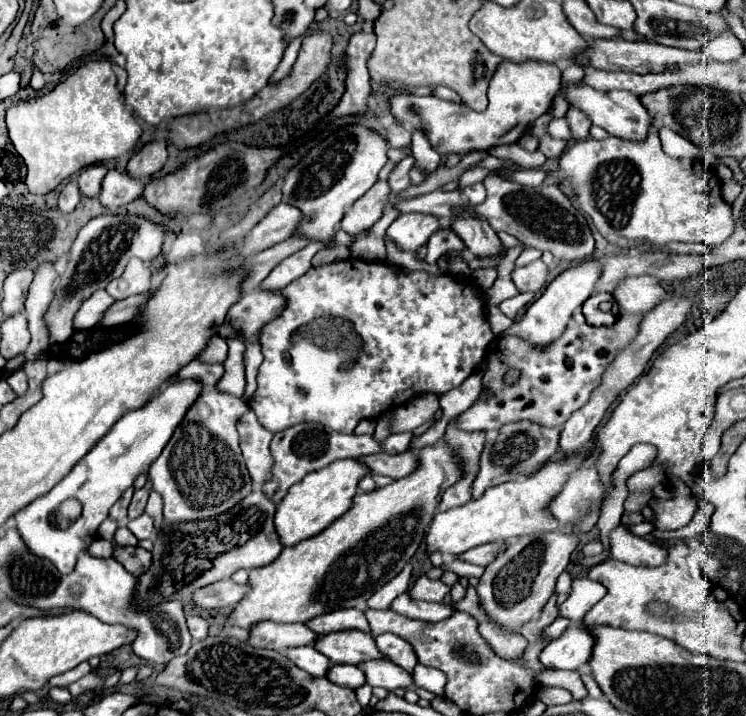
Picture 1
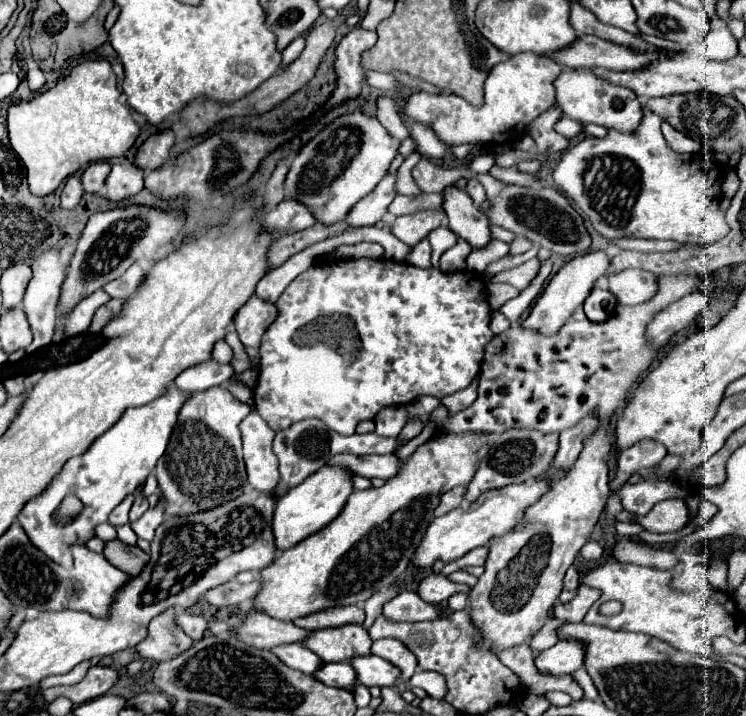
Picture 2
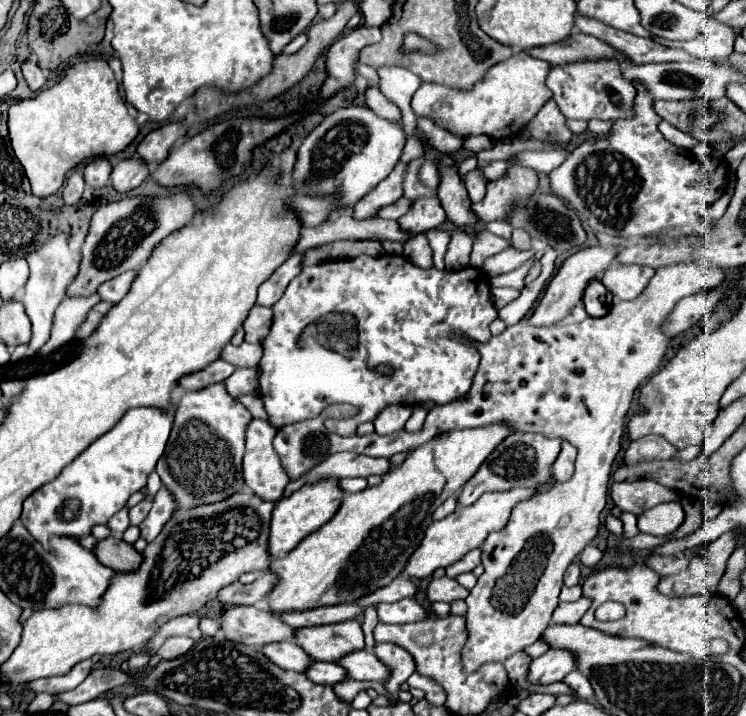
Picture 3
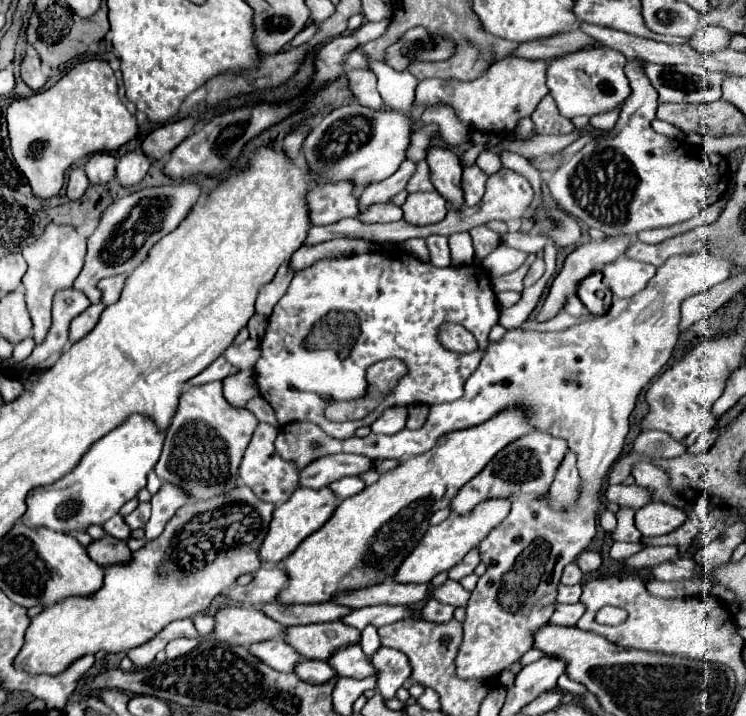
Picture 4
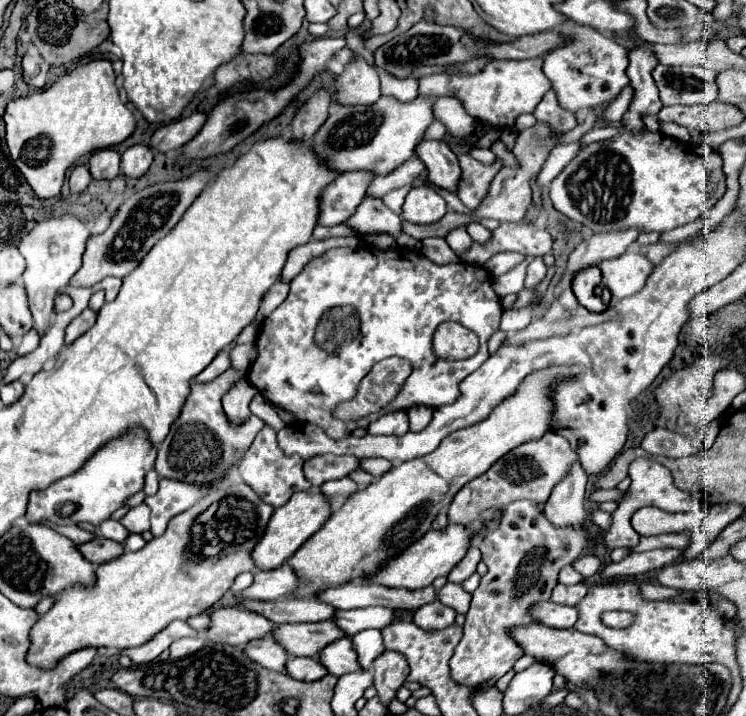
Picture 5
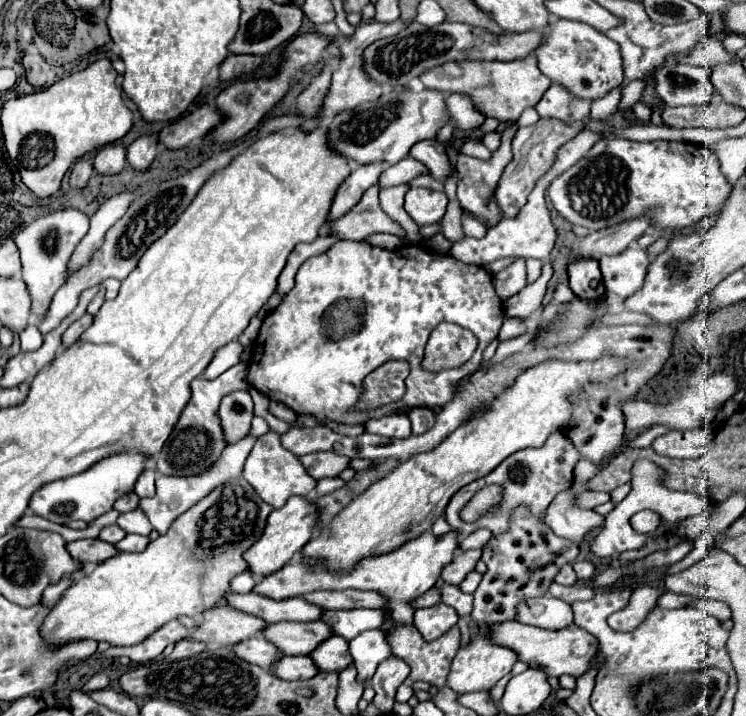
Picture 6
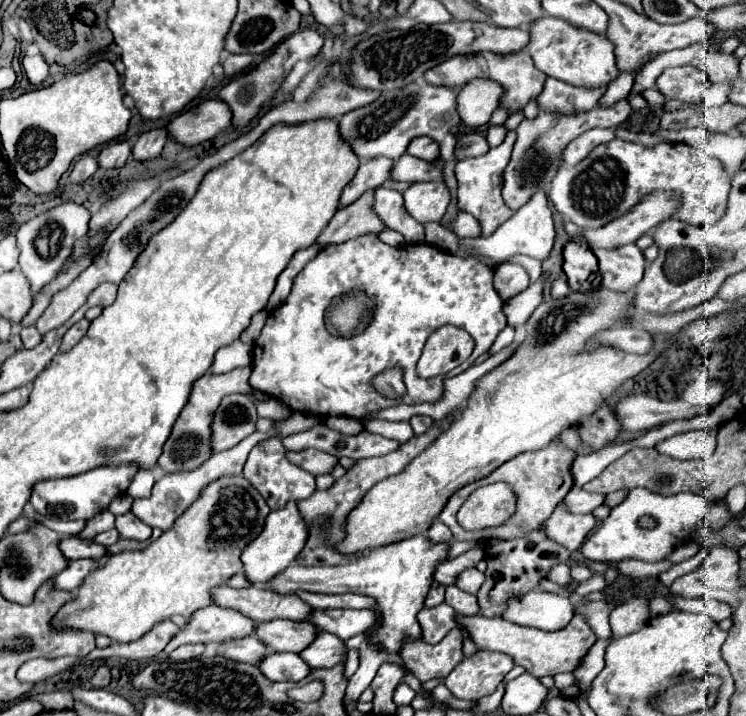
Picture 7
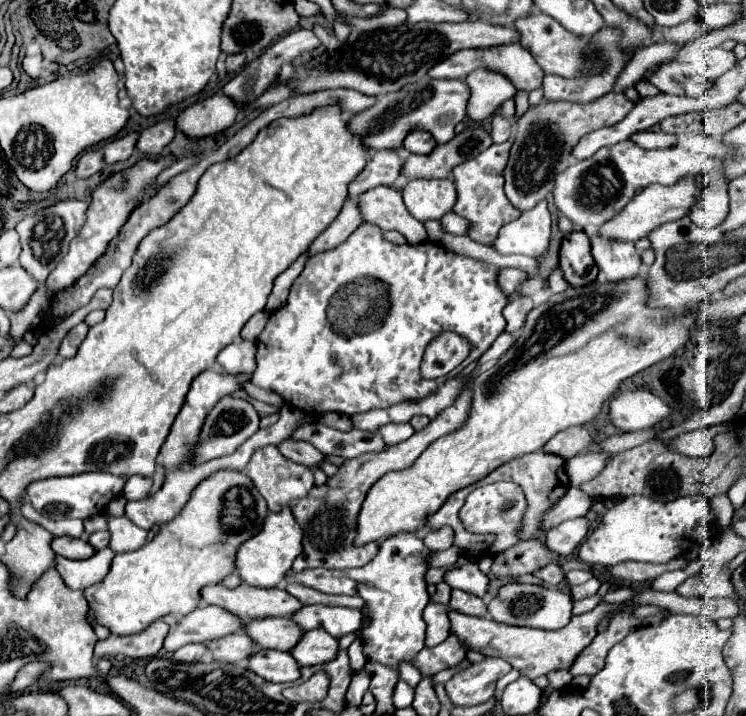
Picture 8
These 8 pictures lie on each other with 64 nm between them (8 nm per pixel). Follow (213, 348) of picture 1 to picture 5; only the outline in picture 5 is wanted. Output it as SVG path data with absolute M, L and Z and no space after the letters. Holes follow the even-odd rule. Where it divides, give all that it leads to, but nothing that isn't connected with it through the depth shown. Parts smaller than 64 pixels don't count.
M236 344L230 350L230 358L232 358L232 366L234 368L248 370L250 364L254 362L254 358L256 358L256 348L254 348L254 344L242 344L242 346Z

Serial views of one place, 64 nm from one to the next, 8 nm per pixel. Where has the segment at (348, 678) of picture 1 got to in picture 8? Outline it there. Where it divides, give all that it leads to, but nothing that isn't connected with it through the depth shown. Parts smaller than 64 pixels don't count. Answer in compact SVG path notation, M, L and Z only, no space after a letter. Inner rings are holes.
M258 650L248 658L250 672L256 672L268 682L294 682L300 676L300 666L288 652Z

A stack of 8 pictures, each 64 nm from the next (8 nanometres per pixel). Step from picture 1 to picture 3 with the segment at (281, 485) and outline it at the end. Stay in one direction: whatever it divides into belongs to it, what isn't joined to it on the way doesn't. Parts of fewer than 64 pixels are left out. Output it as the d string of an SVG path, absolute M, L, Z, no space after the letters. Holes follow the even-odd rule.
M706 260L678 262L678 264L670 264L670 268L656 270L640 300L628 300L628 302L620 300L602 318L586 318L580 324L558 324L548 328L536 328L532 324L526 324L526 320L508 326L500 336L492 336L490 342L476 346L482 360L472 380L472 388L468 390L468 396L454 400L452 404L436 404L428 412L426 422L418 432L400 430L392 436L380 436L374 432L368 436L342 438L338 434L328 432L322 424L322 418L314 418L314 420L302 420L280 428L274 438L274 450L278 452L288 476L296 480L308 468L316 466L320 460L336 452L348 450L348 452L366 454L374 458L390 458L398 452L410 454L412 450L424 446L440 432L478 428L494 422L508 422L520 432L540 432L548 438L562 438L568 440L572 446L576 446L578 458L576 458L576 472L572 480L564 484L554 484L550 490L536 492L532 498L516 504L506 528L492 532L482 544L484 574L478 578L478 584L470 590L470 596L466 600L468 640L462 650L462 666L464 672L476 672L484 664L504 662L508 656L534 644L540 638L540 634L550 626L552 612L558 606L558 594L562 588L564 570L568 568L570 562L574 562L574 558L590 544L590 540L598 532L600 512L606 506L612 462L620 452L620 438L626 430L626 414L630 410L636 390L652 374L658 372L672 340L670 336L664 336L660 324L668 320L668 312L672 312L672 308L682 298L708 288L716 288L720 282L724 282L724 276L726 274L722 268Z

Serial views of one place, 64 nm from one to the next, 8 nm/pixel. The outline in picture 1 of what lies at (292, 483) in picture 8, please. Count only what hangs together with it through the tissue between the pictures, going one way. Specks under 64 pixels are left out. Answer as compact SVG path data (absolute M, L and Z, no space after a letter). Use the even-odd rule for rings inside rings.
M250 410L238 420L238 434L240 434L240 448L246 460L246 468L254 484L266 484L272 478L272 454L270 442L272 432L268 432L258 420L256 414Z

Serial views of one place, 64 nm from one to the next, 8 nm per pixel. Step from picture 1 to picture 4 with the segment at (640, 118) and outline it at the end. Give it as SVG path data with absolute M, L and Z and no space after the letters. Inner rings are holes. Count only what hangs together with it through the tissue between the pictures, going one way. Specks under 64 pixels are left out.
M592 44L588 48L570 52L568 56L558 56L556 60L546 62L546 76L548 76L548 88L554 96L558 110L562 116L574 118L574 116L594 116L606 110L612 110L630 94L628 78L624 74L626 58L620 56L614 48L608 48L604 44Z

